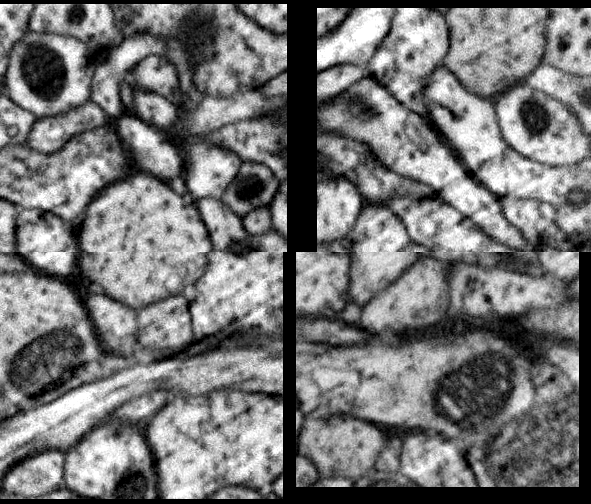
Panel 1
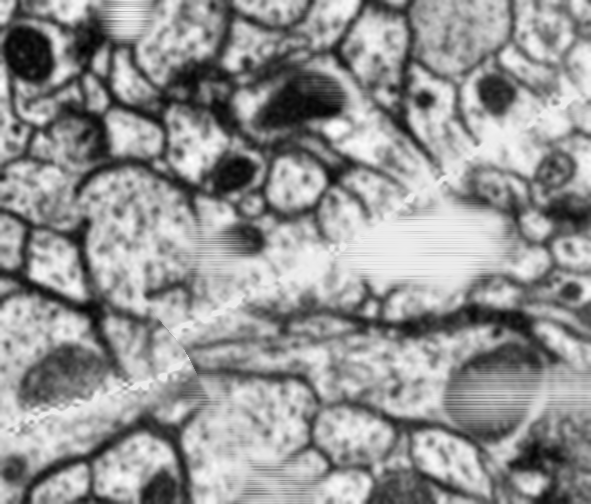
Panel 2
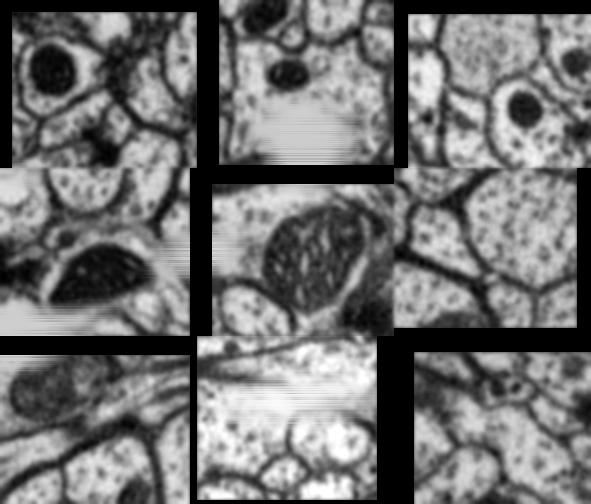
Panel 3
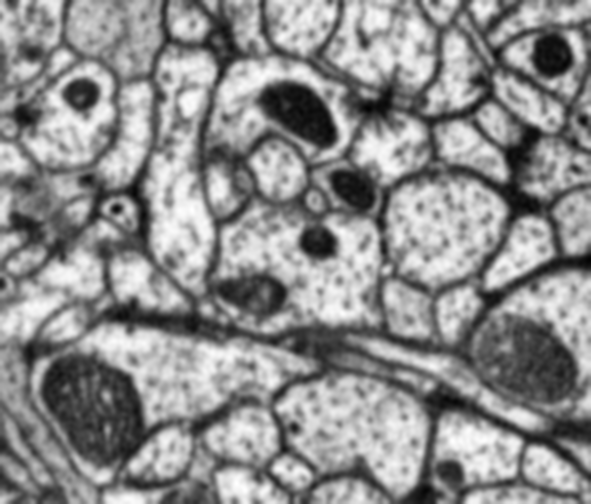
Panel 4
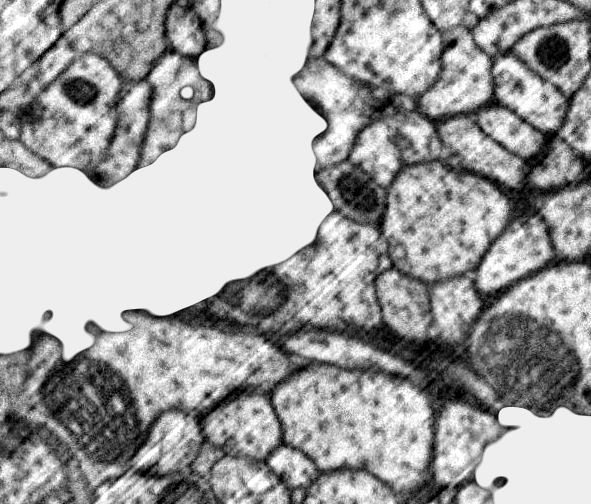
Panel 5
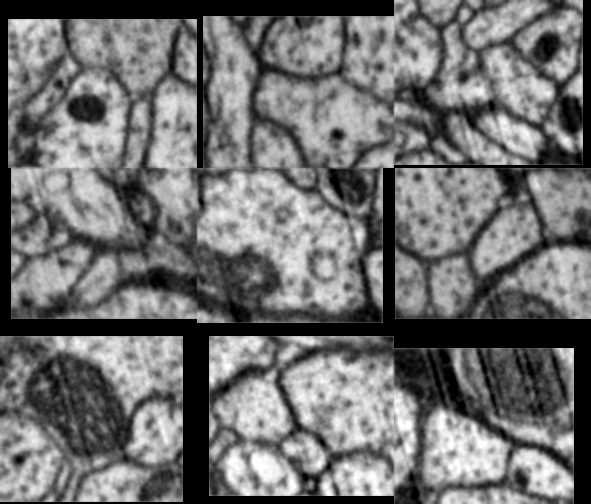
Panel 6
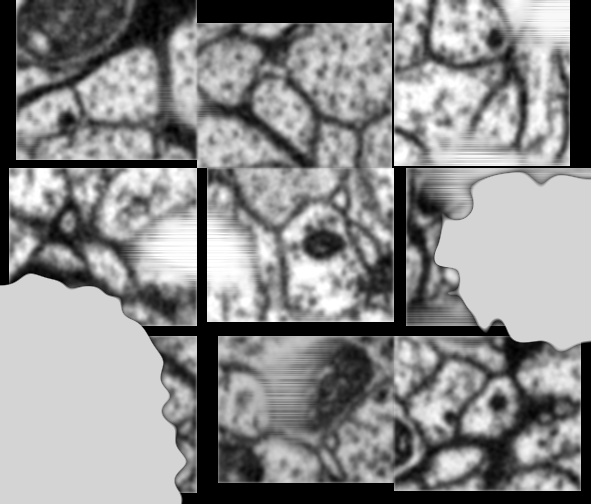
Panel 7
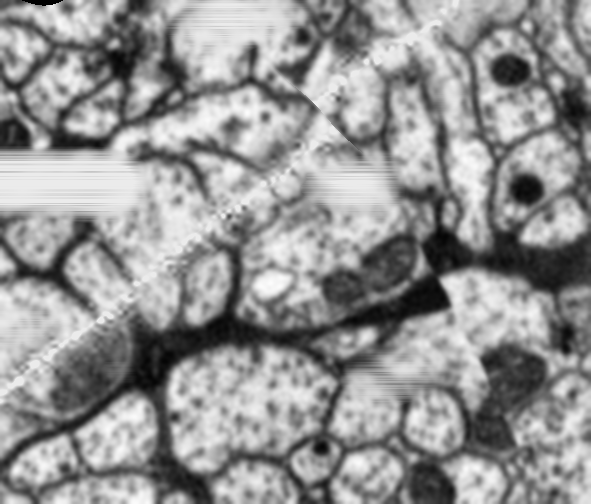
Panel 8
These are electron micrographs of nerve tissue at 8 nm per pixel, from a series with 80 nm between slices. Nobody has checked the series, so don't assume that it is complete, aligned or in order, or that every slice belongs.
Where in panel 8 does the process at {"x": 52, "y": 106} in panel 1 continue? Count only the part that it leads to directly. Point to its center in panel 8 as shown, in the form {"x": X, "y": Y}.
{"x": 21, "y": 50}

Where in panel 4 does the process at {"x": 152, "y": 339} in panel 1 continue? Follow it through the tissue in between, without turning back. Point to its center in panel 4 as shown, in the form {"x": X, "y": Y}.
{"x": 407, "y": 311}

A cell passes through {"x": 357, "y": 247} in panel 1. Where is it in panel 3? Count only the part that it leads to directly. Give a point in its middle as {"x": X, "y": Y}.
{"x": 381, "y": 45}

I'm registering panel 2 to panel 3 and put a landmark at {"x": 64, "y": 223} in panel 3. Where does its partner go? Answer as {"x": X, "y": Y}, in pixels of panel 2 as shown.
{"x": 252, "y": 47}

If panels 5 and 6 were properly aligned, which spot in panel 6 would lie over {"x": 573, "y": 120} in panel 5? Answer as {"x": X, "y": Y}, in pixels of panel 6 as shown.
{"x": 565, "y": 117}

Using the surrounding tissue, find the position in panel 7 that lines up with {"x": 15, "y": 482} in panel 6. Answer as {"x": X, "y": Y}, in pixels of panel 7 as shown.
{"x": 384, "y": 463}

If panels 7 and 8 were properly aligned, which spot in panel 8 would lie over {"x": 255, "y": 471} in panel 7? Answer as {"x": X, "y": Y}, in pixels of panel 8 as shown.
{"x": 448, "y": 499}

